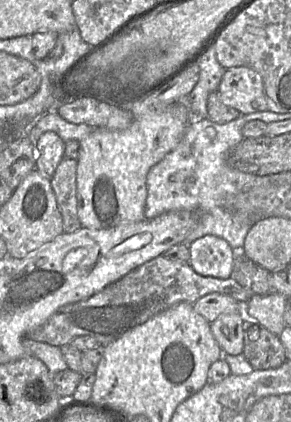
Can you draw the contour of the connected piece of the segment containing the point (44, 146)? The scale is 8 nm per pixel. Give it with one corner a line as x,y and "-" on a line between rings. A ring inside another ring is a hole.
47,131
39,136
35,148
36,168
42,176
50,180
60,162
65,158
65,142
57,133

